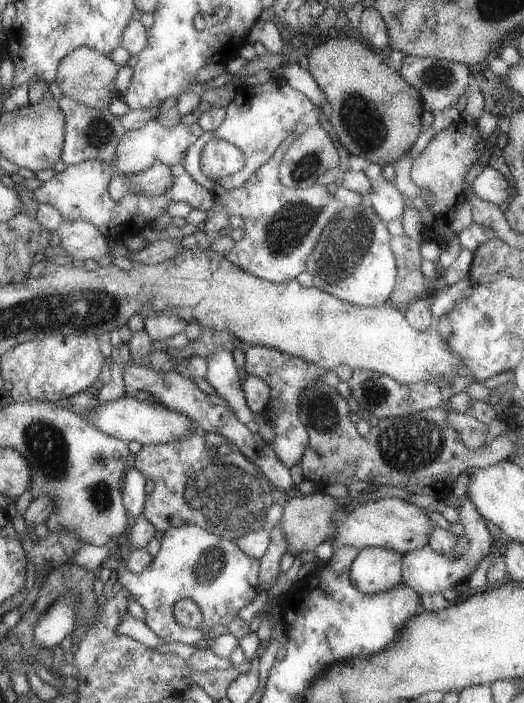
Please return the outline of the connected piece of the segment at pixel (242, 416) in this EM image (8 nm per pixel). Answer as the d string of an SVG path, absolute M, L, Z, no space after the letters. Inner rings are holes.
M221 348L209 358L205 376L214 390L229 402L229 406L243 424L260 417L247 404L231 348Z

